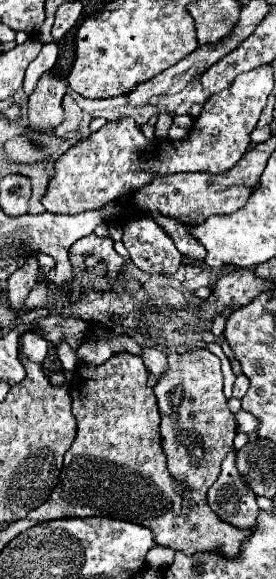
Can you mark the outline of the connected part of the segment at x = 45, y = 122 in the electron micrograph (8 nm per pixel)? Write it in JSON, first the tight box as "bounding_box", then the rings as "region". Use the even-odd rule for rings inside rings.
{"bounding_box":[29,73,67,133],"region":[[[45,73],[35,91],[29,95],[29,133],[49,131],[63,123],[63,95],[67,91],[67,81],[55,79]]]}

